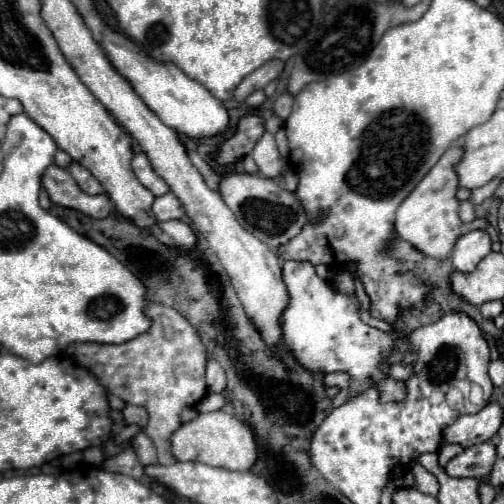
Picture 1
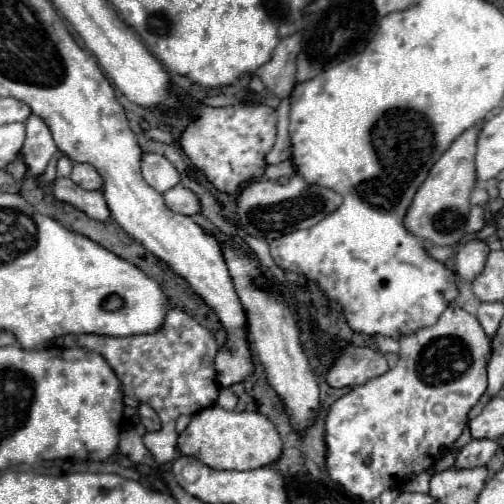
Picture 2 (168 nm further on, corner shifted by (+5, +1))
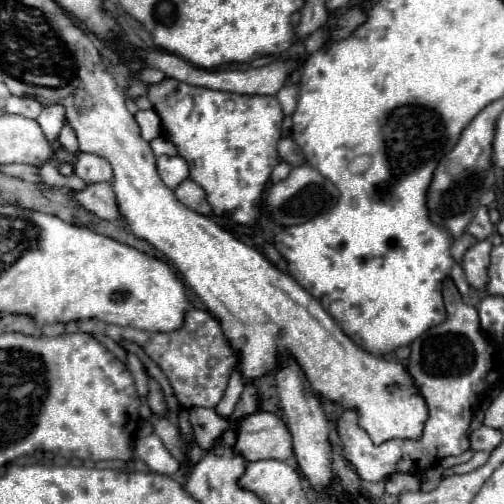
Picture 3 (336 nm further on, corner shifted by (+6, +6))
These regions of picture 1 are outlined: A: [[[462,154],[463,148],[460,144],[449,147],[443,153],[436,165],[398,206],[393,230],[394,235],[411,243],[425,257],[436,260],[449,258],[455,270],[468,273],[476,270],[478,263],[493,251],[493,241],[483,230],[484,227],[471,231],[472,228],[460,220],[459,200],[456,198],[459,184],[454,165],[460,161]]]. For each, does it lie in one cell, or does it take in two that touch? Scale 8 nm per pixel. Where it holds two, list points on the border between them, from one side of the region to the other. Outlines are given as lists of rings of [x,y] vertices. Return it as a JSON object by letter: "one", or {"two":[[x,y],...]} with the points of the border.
{"A":{"two":[[469,228],[455,241],[449,258]]}}

